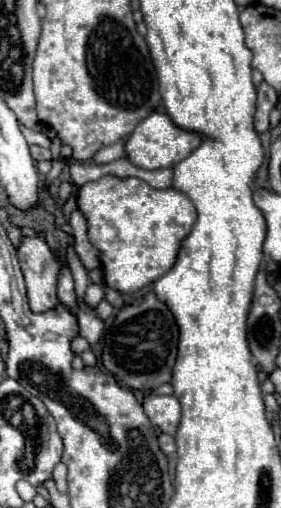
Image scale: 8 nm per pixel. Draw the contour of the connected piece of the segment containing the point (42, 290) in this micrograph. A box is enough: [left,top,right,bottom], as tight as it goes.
[17,237,59,313]

